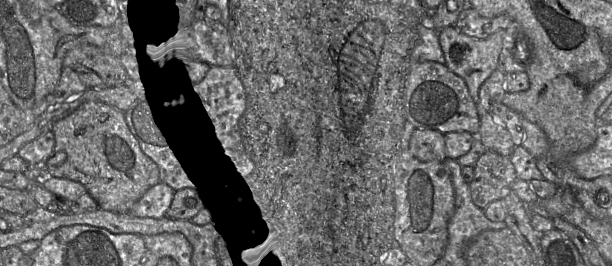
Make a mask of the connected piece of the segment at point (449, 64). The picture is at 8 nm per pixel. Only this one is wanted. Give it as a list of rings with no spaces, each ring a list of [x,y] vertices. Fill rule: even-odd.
[[[454,26],[445,27],[438,32],[446,67],[465,81],[475,103],[479,101],[479,89],[482,84],[498,69],[503,34],[504,31],[497,31],[486,39],[477,39],[460,32]]]

